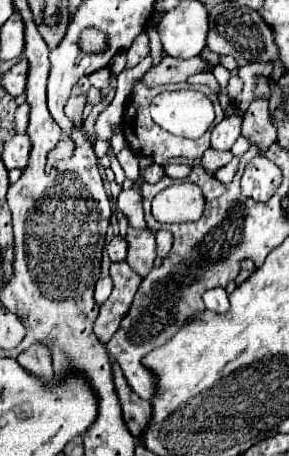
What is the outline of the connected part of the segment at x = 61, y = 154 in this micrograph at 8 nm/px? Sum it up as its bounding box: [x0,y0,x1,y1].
[48,139,74,169]

